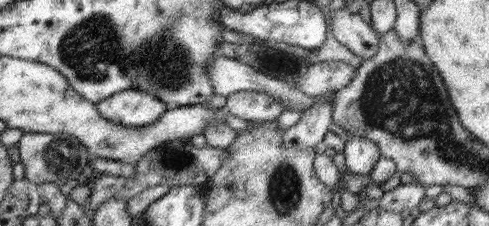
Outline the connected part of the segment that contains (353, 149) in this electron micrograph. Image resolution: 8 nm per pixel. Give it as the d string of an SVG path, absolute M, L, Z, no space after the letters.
M349 136L345 145L343 153L346 157L346 169L359 176L369 175L382 157L380 149L370 139Z

